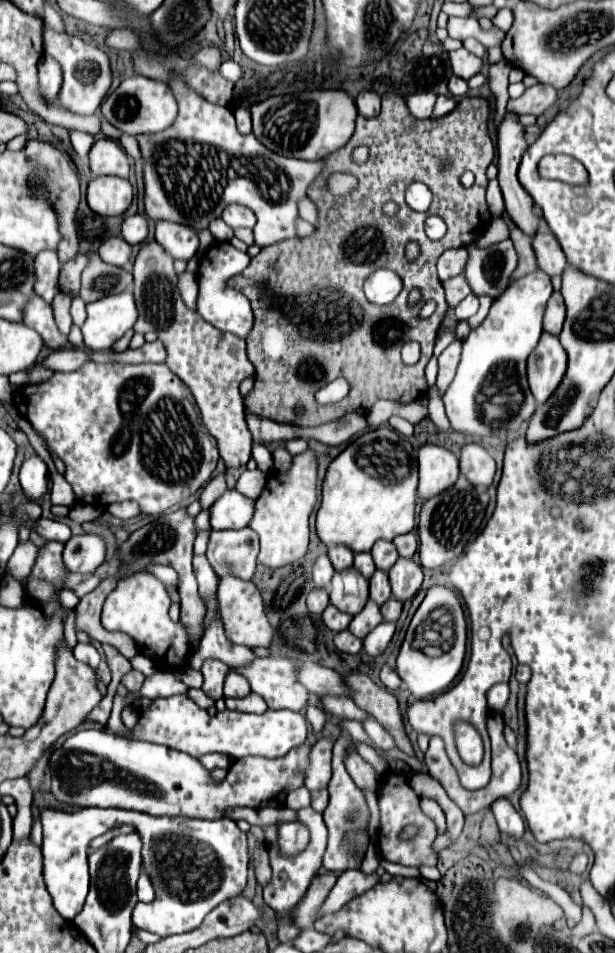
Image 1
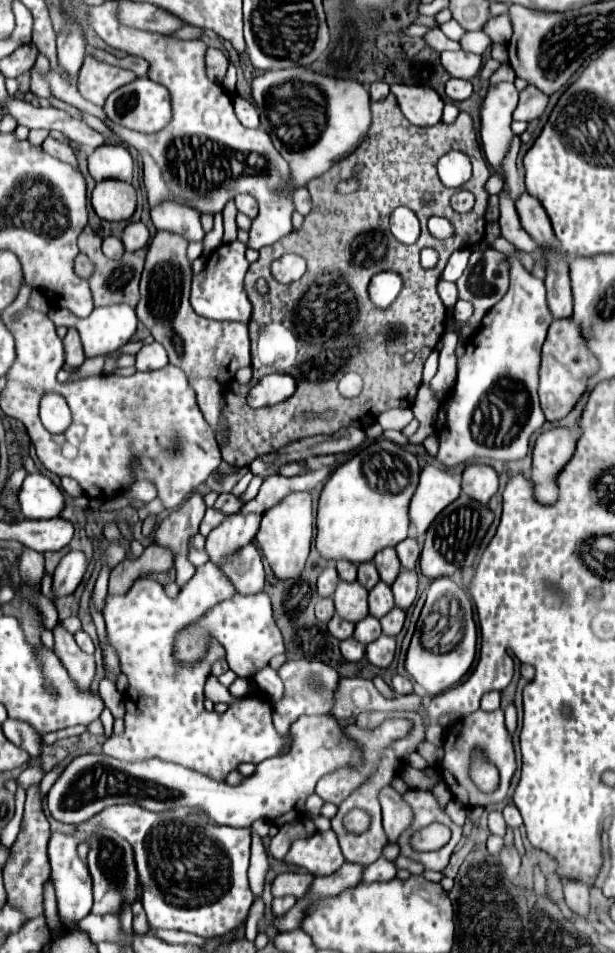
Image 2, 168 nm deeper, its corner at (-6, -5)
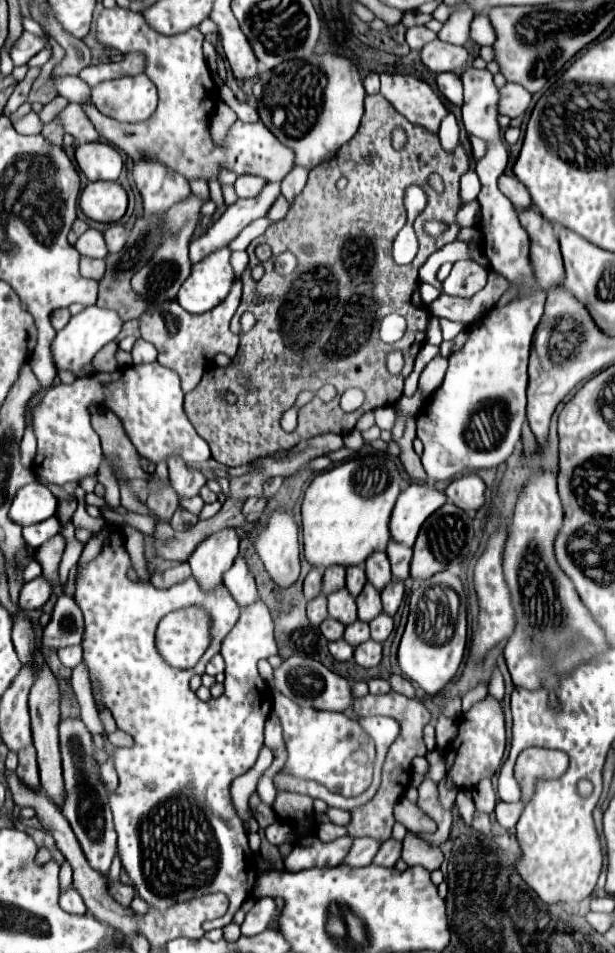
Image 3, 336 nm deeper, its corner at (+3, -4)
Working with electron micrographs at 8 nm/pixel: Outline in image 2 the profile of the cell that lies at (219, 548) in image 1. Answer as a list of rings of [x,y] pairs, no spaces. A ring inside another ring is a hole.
[[[254,542],[242,546],[238,552],[226,556],[220,570],[228,576],[240,594],[254,594],[264,588],[262,556]]]

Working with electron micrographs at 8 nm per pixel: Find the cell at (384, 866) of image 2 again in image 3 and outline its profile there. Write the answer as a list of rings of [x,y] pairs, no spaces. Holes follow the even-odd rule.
[[[387,839],[387,841],[381,845],[381,849],[377,851],[377,855],[375,855],[373,863],[383,865],[383,867],[393,867],[393,865],[395,865],[395,861],[401,857],[401,847],[403,847],[403,843],[401,843],[401,841]]]

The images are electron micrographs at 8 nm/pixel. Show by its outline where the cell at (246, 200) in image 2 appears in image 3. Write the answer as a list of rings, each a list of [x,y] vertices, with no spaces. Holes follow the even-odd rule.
[[[239,175],[237,181],[235,181],[235,191],[237,191],[239,197],[255,197],[263,189],[263,185],[267,185],[267,181],[261,179],[261,177]]]

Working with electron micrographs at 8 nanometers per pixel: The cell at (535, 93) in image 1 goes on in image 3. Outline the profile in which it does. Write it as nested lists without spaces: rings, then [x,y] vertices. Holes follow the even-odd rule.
[[[505,83],[499,89],[499,103],[497,103],[497,111],[507,115],[507,117],[519,117],[525,113],[525,109],[529,107],[531,95],[529,91],[525,91],[521,85],[513,85],[513,83]]]

